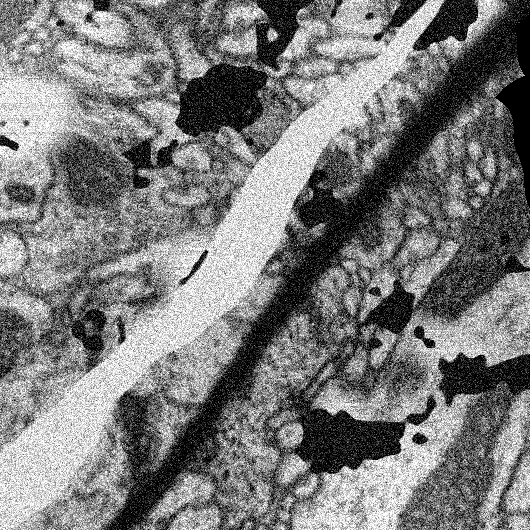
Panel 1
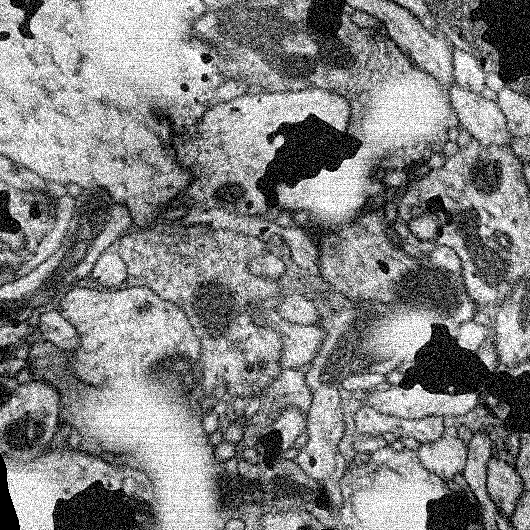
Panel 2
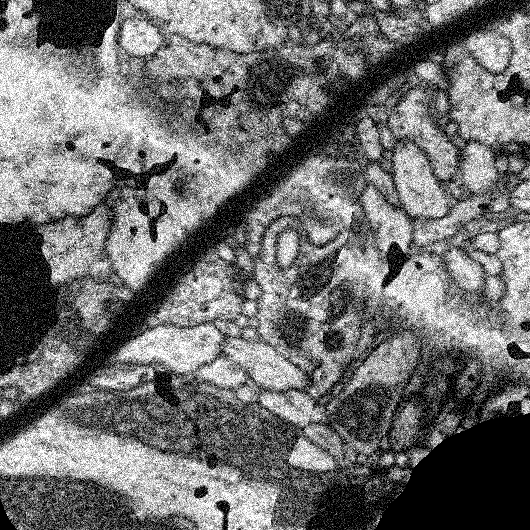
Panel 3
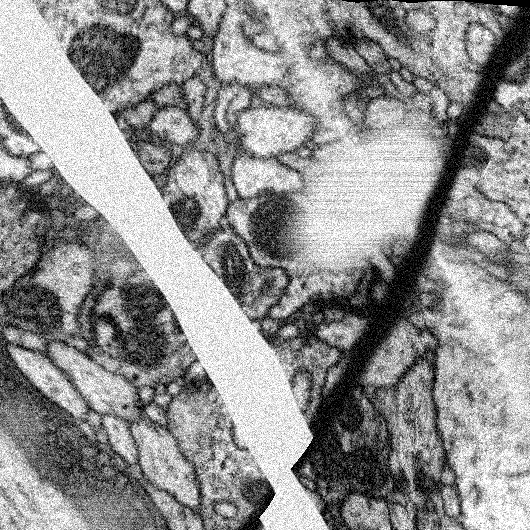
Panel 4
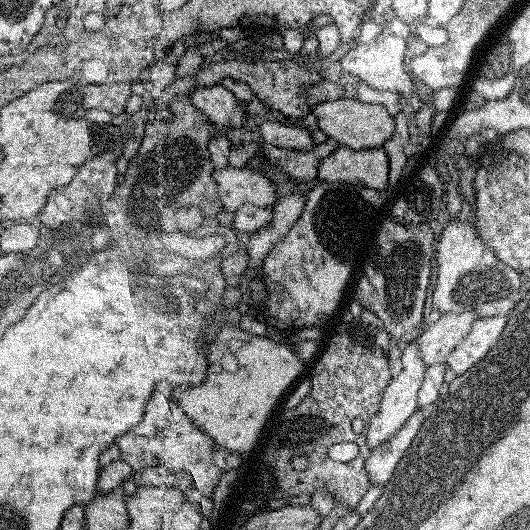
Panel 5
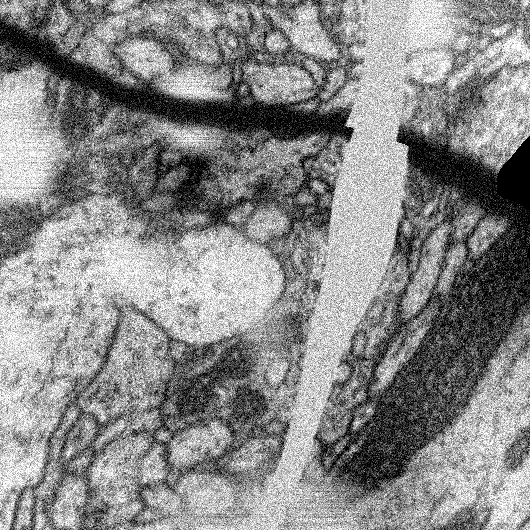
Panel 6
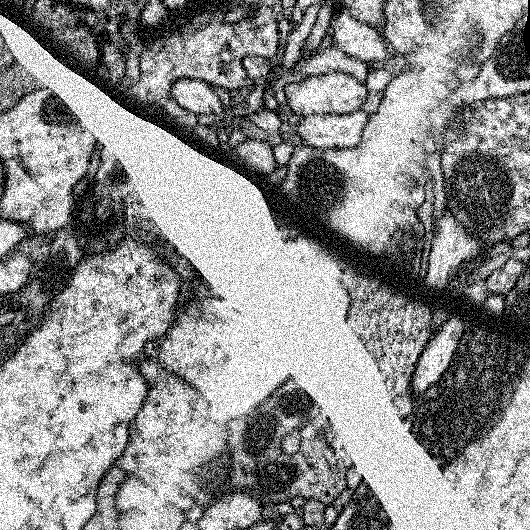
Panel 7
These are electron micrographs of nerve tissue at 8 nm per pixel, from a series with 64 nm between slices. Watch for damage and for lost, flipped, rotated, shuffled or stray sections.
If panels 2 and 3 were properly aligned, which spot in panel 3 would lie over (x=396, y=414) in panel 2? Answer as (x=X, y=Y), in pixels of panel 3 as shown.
(x=418, y=141)

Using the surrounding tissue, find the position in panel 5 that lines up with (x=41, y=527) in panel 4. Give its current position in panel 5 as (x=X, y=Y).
(x=515, y=481)

